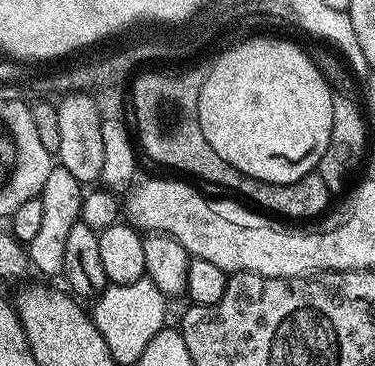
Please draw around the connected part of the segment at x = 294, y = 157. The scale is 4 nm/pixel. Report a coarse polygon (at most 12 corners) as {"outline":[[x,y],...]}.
{"outline":[[238,42],[202,126],[272,184],[317,171],[335,91],[296,43]]}

